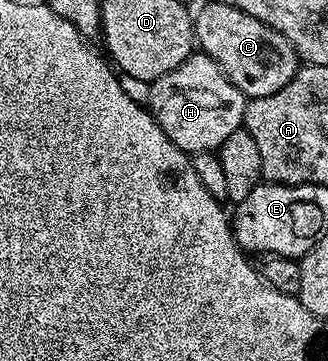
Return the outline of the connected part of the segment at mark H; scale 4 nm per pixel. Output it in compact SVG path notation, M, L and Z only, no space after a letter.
M193 54L177 70L169 70L150 85L151 117L182 152L215 152L238 128L243 127L243 115L248 97L243 95L213 62L213 58Z

